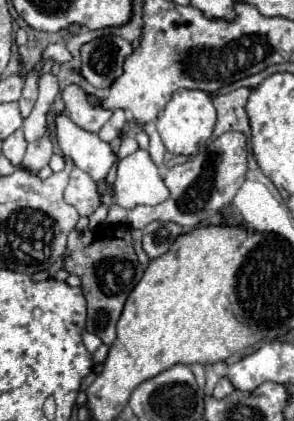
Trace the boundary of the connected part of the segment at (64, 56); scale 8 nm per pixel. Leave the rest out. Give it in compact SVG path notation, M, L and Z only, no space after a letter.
M52 43L52 45L48 45L48 47L42 51L40 59L42 59L42 61L56 61L56 63L66 63L66 61L70 61L72 57L70 57L68 49L66 49L62 43Z

